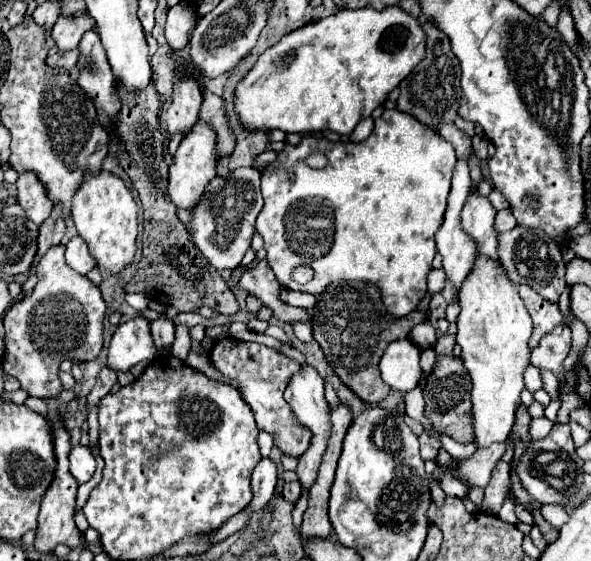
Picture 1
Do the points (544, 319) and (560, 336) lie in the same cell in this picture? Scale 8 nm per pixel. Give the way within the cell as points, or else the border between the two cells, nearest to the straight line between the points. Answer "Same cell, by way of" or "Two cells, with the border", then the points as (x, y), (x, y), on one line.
Two cells, with the border (531, 351), (537, 348), (540, 340), (556, 326), (569, 325)

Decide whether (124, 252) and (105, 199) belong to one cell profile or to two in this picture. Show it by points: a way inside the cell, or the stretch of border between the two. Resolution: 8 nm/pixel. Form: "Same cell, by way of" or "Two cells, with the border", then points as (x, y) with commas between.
Same cell, by way of (129, 249), (107, 225)

